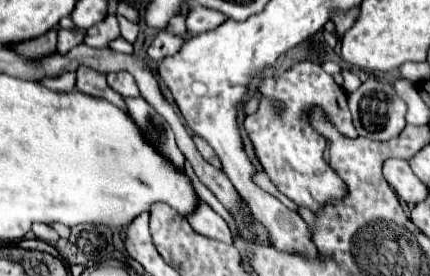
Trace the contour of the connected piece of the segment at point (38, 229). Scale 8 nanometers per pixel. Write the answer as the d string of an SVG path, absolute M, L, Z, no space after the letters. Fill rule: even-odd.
M34 224L32 226L32 232L36 234L36 238L40 238L40 240L52 244L52 246L56 246L58 234L56 234L56 230L52 226L48 226L48 224Z

